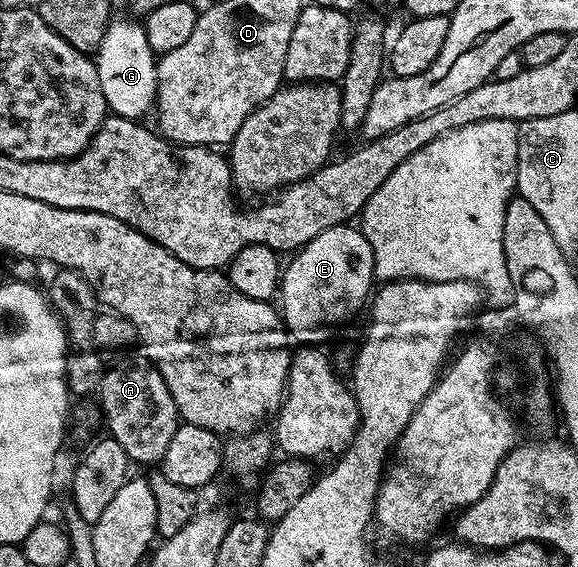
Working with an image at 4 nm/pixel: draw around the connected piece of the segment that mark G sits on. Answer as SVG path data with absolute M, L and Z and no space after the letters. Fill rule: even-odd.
M129 19L121 20L119 25L111 23L95 60L106 108L114 116L140 120L152 112L157 97L157 55L147 41L142 24Z

